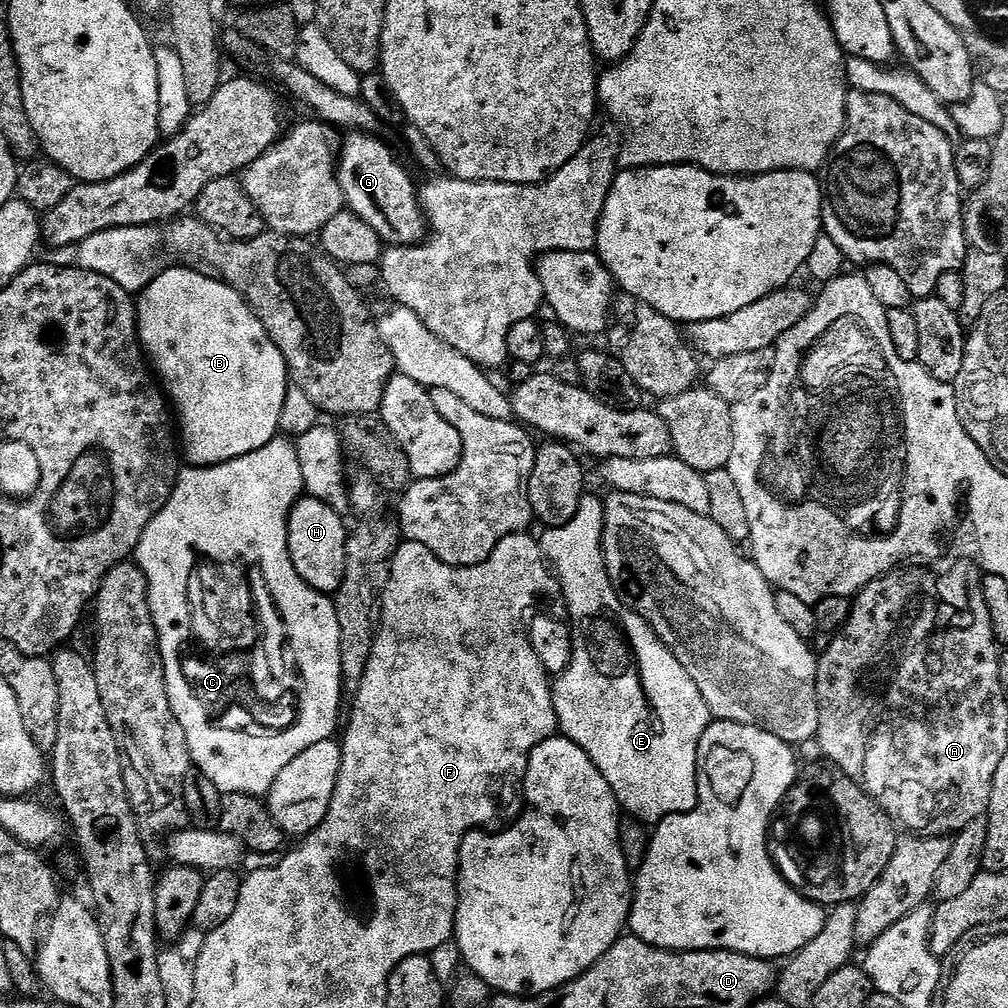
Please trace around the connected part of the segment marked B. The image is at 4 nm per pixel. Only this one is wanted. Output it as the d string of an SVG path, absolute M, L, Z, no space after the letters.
M165 267L163 271L156 275L147 288L139 293L136 305L136 325L140 327L141 349L145 357L150 361L155 375L163 381L163 391L166 393L167 399L178 417L178 432L182 437L183 459L192 466L207 466L209 464L221 464L234 458L242 458L242 454L250 454L262 446L266 446L266 442L277 439L280 432L279 419L282 415L283 403L287 401L290 387L286 358L282 354L282 350L278 350L278 346L272 341L270 334L262 326L260 319L254 314L254 310L229 284L225 284L223 280L216 276L202 275L195 267L167 268Z

